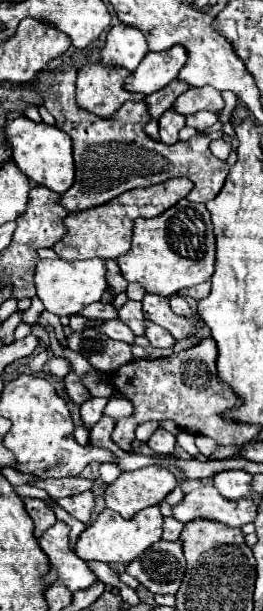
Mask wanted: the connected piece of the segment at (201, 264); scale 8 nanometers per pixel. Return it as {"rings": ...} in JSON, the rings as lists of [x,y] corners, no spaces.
{"rings":[[[181,199],[159,217],[137,219],[133,227],[131,251],[121,255],[117,263],[127,281],[137,281],[149,293],[163,297],[211,279],[215,265],[215,235],[207,207]]]}

